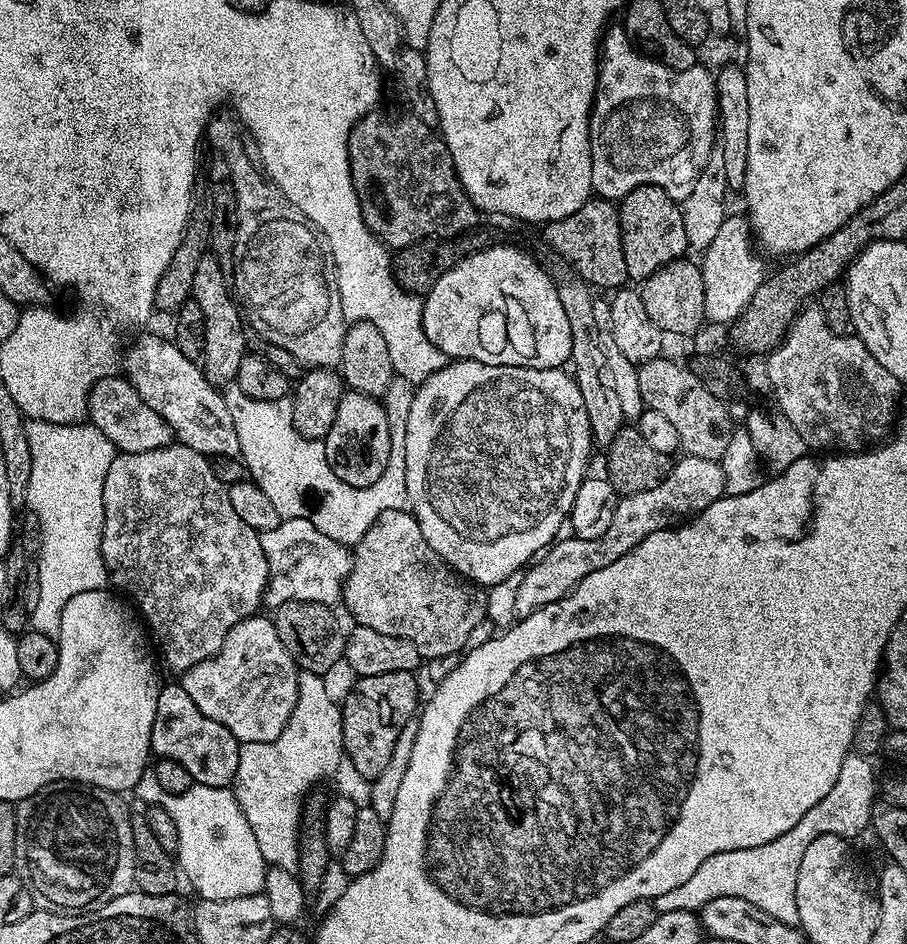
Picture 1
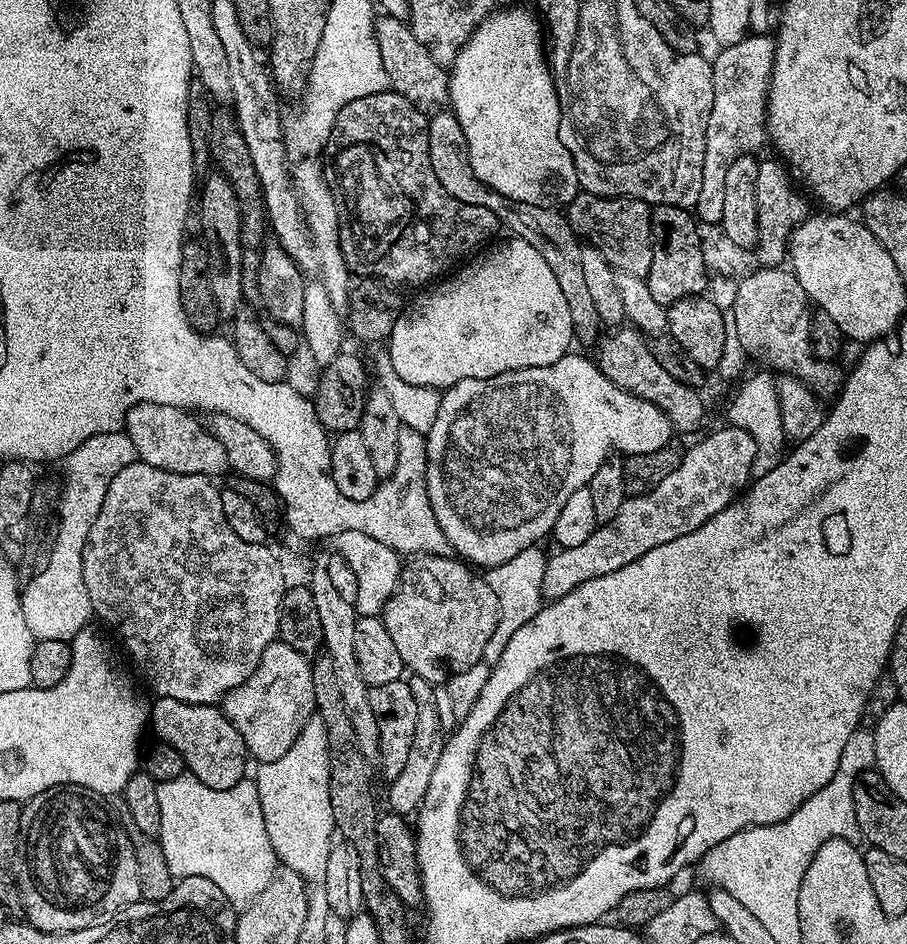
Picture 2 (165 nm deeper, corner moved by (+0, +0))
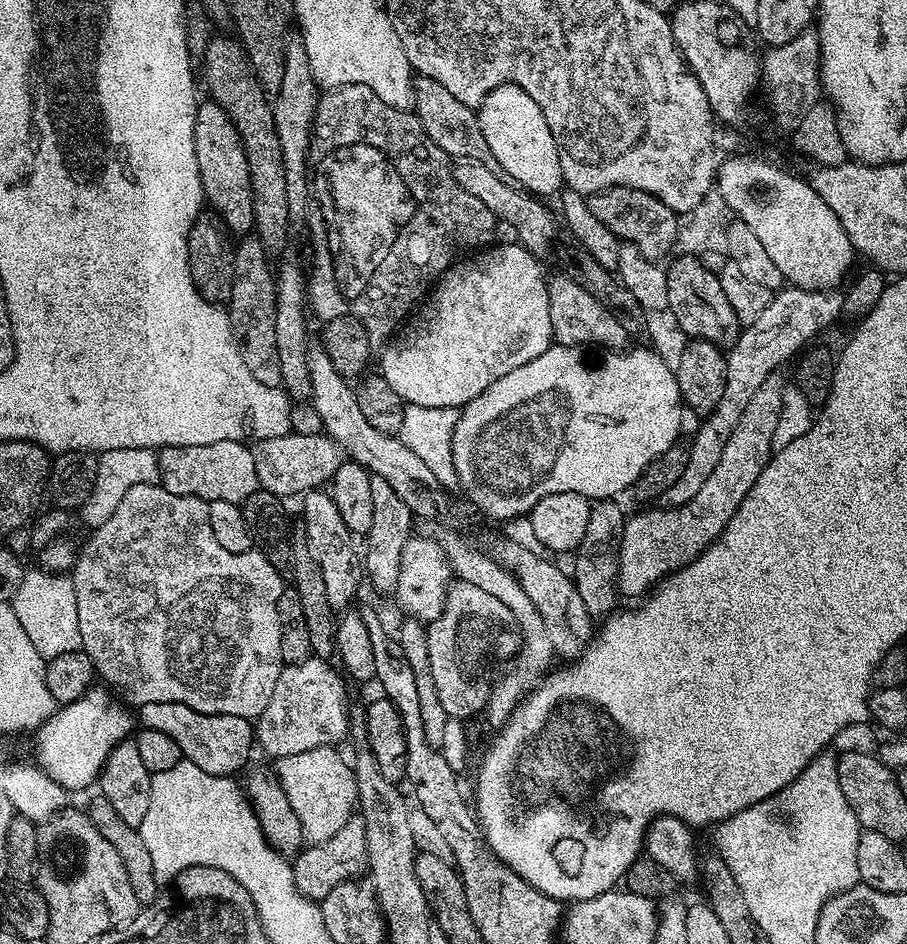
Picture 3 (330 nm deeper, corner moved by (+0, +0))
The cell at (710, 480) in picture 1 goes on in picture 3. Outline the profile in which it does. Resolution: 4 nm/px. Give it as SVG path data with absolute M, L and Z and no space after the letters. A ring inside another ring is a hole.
M776 374L762 382L758 394L750 398L750 406L746 406L742 418L738 418L738 426L734 426L734 434L730 434L730 442L726 442L726 450L722 450L722 462L714 466L714 474L706 478L702 490L698 490L690 502L664 508L648 506L645 512L625 519L616 575L616 587L621 597L643 597L665 576L685 568L691 560L701 556L724 533L730 518L734 518L738 506L742 506L742 498L750 494L750 486L758 482L758 474L762 474L772 459L771 442L783 412L782 391L785 387L785 381L780 381Z

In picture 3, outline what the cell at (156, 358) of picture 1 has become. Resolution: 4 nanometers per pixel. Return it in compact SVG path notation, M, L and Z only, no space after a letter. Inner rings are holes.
M293 430L286 436L257 440L251 445L254 468L258 470L260 488L279 498L303 497L304 493L319 489L331 481L342 462L342 449L331 436L303 436Z

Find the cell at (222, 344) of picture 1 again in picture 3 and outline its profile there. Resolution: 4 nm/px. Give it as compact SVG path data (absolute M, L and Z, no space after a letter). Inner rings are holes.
M211 98L205 99L205 104L203 101L196 106L194 158L196 175L204 187L207 207L220 217L225 229L233 237L247 237L253 231L256 219L246 150L234 122L230 120L230 114L226 114L226 110L222 110L222 106L215 104Z

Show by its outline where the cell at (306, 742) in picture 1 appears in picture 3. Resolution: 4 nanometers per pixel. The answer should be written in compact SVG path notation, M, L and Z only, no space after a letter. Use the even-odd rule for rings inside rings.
M335 747L302 750L302 754L290 754L275 761L274 775L280 781L290 806L301 823L303 839L309 845L320 844L336 835L351 819L357 807L356 776L347 759L336 753Z

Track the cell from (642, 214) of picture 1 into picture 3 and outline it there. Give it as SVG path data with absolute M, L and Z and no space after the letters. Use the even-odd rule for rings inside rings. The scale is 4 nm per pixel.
M691 254L677 255L672 265L667 265L668 310L673 311L678 323L688 338L708 340L711 344L731 346L739 338L742 325L738 314L734 314L734 306L726 299L722 290L722 282L715 271L704 265L703 259Z

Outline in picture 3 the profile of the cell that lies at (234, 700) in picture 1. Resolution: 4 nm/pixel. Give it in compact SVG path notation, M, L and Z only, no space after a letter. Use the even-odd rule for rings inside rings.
M309 658L281 667L278 686L274 686L274 698L270 698L270 706L262 710L254 724L254 740L259 751L261 748L271 758L302 754L302 750L339 745L339 740L349 735L350 711L348 692L344 689L345 677L340 677L332 666L327 660Z

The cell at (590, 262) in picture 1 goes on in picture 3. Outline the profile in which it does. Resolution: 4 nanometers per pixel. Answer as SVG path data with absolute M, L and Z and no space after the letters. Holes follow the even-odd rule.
M607 188L601 192L591 193L587 197L590 210L599 218L622 242L631 242L646 254L646 258L657 262L671 248L677 247L676 235L680 229L681 217L666 202L654 198L654 194L646 194L646 190L637 188Z

